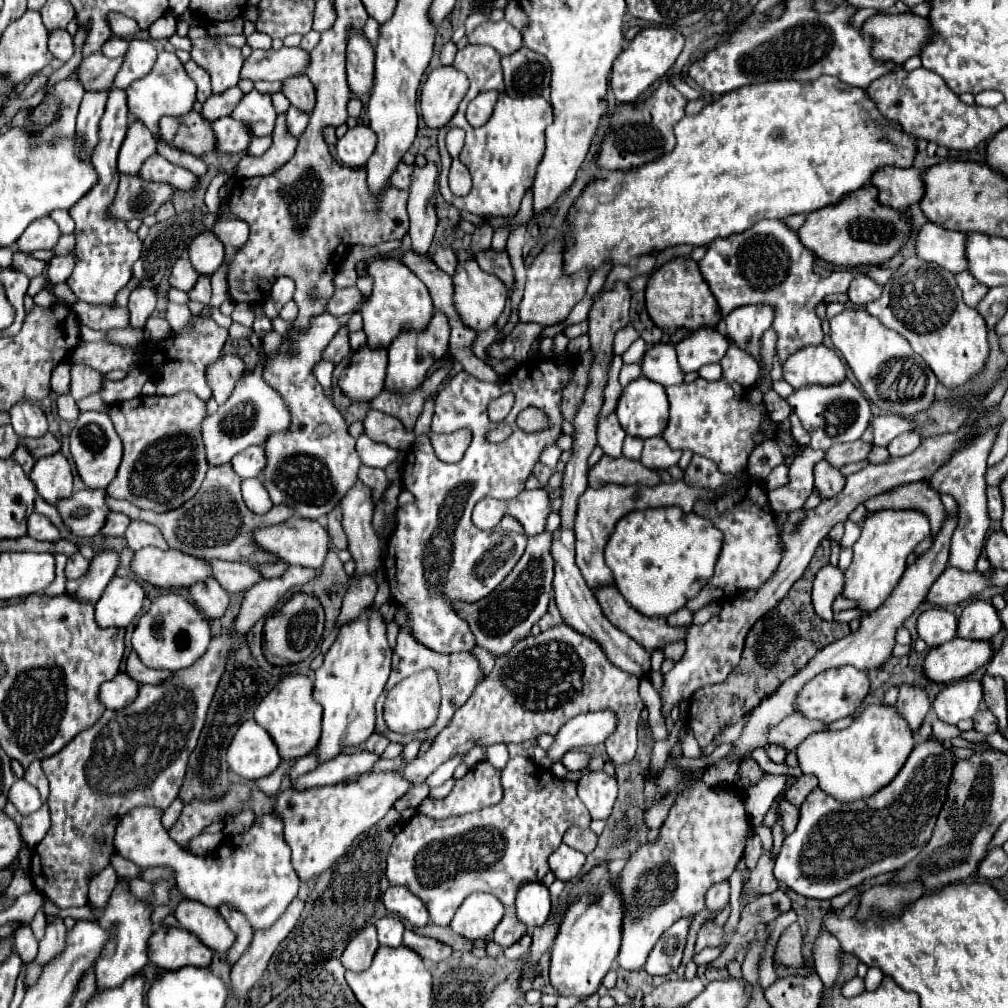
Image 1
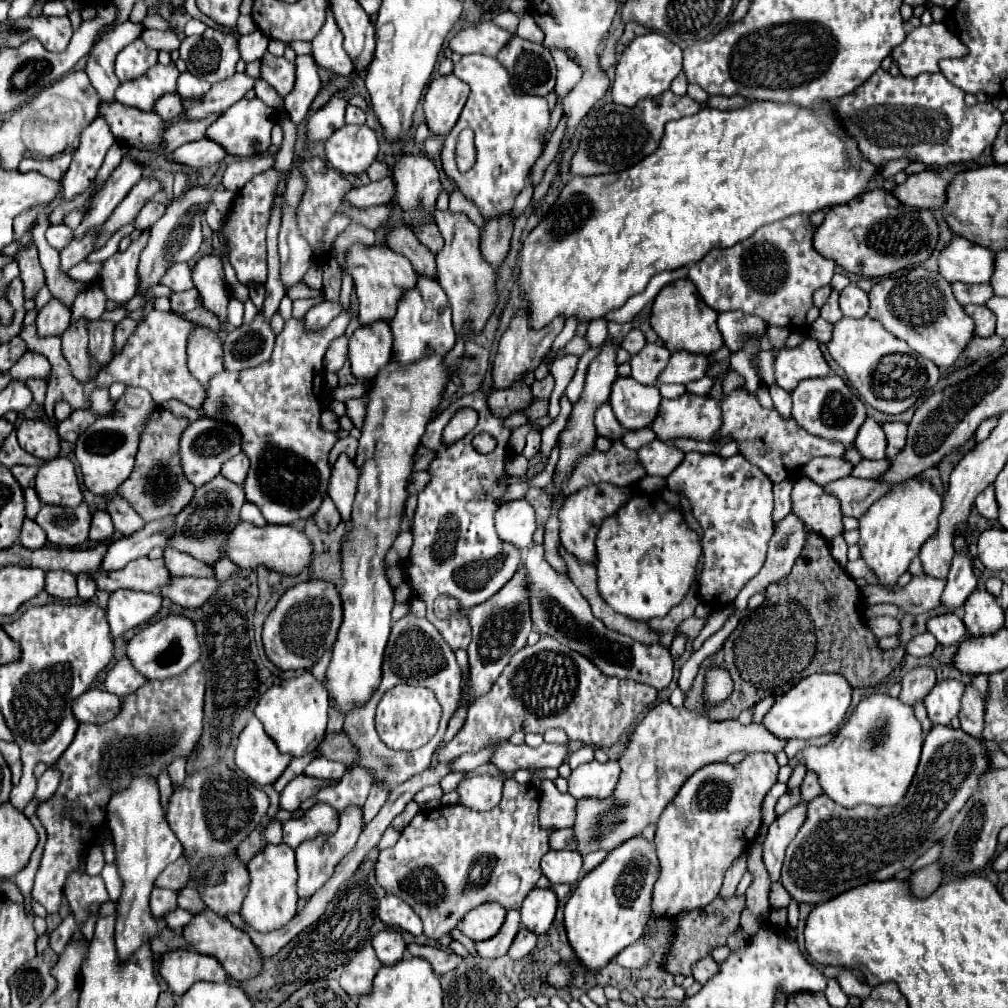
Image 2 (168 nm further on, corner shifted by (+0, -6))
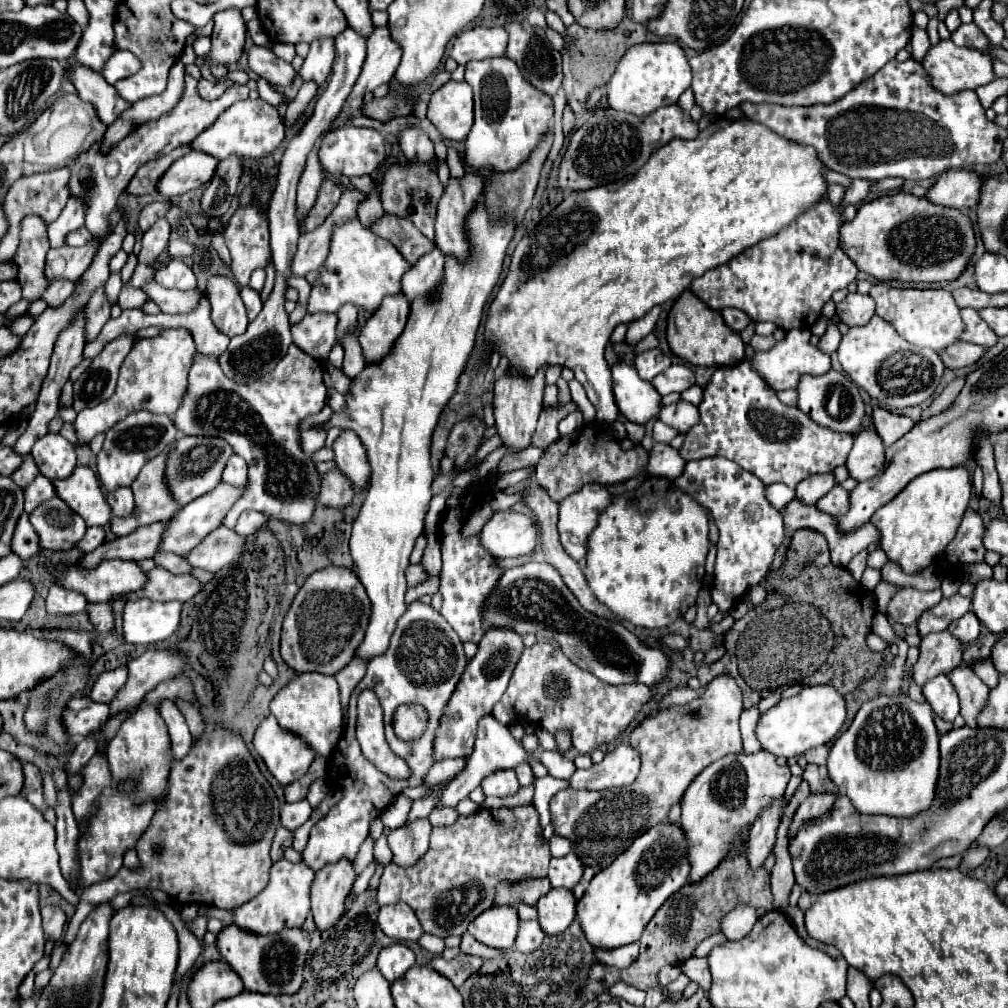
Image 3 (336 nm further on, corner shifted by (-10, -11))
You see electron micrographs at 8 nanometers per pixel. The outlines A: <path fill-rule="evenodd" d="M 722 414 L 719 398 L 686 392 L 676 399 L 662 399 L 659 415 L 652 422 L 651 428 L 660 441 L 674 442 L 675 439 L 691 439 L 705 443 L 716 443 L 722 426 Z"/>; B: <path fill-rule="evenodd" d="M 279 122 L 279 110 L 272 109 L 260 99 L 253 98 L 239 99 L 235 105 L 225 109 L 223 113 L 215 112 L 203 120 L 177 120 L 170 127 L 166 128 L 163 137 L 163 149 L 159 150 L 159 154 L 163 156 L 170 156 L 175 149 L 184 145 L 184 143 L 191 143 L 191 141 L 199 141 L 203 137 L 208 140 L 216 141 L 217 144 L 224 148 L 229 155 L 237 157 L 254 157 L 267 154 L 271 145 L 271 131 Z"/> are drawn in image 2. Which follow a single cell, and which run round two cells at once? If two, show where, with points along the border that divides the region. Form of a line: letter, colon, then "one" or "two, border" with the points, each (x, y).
A: one
B: two, border (222, 113), (204, 131), (205, 136)

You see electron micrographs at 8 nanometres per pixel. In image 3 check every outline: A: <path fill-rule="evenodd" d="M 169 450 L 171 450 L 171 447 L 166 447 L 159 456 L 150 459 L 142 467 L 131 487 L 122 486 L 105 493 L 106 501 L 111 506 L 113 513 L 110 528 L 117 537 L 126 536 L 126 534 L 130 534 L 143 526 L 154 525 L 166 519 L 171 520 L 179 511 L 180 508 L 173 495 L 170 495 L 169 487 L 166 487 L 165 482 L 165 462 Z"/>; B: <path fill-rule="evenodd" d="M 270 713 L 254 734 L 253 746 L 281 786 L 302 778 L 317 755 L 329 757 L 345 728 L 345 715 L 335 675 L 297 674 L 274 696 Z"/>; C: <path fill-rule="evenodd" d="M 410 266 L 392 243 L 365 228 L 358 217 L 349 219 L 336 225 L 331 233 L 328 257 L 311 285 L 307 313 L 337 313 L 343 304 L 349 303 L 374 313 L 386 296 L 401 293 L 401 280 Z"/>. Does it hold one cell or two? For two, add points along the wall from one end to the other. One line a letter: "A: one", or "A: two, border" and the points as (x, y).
A: two, border (131, 487), (133, 495), (132, 512), (125, 517), (113, 517)
B: two, border (270, 715), (284, 730), (295, 732), (317, 754)
C: one

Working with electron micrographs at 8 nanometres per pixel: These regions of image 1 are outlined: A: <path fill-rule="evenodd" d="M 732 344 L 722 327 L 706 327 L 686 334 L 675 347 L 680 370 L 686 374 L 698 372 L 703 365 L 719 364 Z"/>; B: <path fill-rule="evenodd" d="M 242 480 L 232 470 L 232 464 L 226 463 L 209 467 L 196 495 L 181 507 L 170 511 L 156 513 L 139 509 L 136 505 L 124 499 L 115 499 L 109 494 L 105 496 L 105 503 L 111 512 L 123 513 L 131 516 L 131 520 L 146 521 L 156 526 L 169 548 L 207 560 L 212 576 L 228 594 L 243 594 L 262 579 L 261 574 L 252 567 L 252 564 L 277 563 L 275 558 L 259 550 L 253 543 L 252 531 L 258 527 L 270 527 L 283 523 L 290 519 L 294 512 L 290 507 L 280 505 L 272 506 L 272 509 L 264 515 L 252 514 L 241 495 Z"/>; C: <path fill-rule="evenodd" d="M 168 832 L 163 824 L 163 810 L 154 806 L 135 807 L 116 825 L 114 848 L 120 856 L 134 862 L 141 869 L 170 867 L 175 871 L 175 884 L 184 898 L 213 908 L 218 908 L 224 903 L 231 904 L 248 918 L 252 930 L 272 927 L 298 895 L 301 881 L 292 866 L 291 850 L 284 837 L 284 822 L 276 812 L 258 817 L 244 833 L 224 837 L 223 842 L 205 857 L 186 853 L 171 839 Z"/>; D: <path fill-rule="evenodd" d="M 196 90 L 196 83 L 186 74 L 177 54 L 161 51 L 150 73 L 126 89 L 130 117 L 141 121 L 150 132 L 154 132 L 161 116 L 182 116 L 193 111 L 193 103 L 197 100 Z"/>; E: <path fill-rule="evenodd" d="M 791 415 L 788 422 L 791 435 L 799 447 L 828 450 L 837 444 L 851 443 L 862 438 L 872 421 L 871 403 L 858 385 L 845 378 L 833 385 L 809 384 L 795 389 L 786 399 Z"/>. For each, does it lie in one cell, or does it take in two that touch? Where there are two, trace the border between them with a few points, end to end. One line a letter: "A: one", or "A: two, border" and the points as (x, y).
A: one
B: two, border (207, 560), (218, 558), (245, 561), (251, 565)
C: one
D: one
E: two, border (791, 414), (793, 413), (796, 416), (809, 434), (809, 445)

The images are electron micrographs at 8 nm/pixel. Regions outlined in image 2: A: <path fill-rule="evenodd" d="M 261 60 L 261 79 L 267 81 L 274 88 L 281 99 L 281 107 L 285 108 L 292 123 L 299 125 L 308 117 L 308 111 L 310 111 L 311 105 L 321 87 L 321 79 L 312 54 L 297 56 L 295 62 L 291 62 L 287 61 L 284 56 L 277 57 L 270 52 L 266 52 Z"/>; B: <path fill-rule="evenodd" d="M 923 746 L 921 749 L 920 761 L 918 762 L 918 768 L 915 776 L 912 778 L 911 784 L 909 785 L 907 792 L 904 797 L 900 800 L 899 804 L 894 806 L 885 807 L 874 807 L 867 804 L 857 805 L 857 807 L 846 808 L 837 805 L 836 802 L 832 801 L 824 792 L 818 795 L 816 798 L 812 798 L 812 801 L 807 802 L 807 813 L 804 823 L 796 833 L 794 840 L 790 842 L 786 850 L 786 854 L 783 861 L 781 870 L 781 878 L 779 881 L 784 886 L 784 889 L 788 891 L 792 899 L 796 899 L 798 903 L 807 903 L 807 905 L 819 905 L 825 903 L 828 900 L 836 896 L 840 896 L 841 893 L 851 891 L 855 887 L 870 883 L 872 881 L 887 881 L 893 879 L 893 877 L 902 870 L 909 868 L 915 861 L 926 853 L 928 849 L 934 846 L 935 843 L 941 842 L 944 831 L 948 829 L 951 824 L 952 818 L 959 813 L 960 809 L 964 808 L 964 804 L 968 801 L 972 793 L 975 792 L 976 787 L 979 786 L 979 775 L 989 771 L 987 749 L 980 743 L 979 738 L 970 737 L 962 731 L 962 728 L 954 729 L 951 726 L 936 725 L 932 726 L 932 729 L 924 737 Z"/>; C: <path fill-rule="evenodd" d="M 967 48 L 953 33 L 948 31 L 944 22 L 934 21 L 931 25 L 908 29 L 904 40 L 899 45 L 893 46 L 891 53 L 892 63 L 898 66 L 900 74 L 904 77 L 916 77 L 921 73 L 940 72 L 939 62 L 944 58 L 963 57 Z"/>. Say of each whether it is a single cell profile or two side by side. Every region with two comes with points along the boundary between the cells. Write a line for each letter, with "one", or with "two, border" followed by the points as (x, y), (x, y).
A: two, border (295, 62), (295, 83), (287, 95), (281, 99)
B: one
C: one

